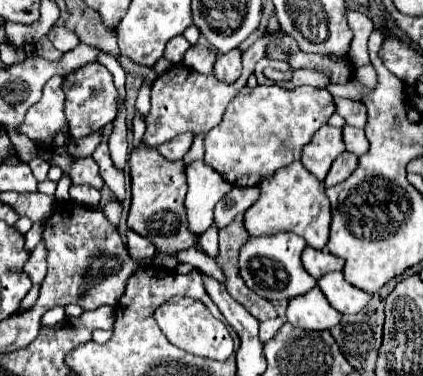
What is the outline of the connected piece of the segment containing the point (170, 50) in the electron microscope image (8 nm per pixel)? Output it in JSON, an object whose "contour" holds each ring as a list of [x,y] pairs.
{"contour":[[[180,35],[180,37],[174,37],[174,39],[170,39],[170,41],[166,43],[164,57],[166,57],[172,65],[176,65],[176,63],[182,61],[182,57],[184,57],[184,53],[186,53],[188,47],[190,47],[190,43],[188,43],[182,35]]]}

